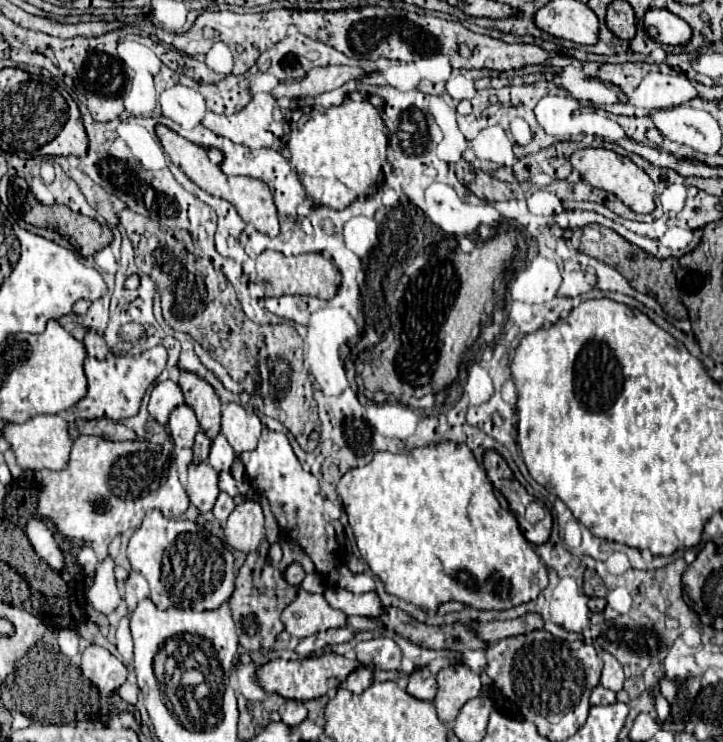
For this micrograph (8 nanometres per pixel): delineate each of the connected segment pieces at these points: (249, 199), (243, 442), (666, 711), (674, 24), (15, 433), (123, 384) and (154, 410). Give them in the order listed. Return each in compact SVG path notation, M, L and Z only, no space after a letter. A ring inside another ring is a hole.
M156 124L156 134L166 150L166 154L170 156L170 160L182 168L182 172L194 180L194 184L198 184L204 192L212 194L212 196L218 196L218 198L224 198L228 200L230 204L234 204L234 208L238 210L240 218L246 222L246 224L252 224L258 232L262 234L268 234L268 236L278 236L278 216L276 216L276 208L274 208L274 200L272 200L272 192L266 188L266 184L262 180L254 180L254 178L248 178L248 176L232 176L228 178L220 166L212 164L206 156L206 150L202 146L196 146L192 142L188 142L186 138L182 138L180 134L176 134L174 130L170 130L168 126L164 124Z
M230 402L222 410L222 434L236 454L254 450L260 438L262 422L256 414L248 414L240 404Z
M651 690L649 693L651 697L654 698L654 706L658 715L658 719L660 722L664 723L670 716L670 704L662 696L660 691Z
M650 8L644 16L644 30L654 42L662 44L686 44L692 36L692 28L666 8Z
M34 416L24 424L6 424L2 428L2 436L6 442L10 442L12 450L18 450L18 464L24 470L62 470L68 464L72 440L68 436L68 426L62 416Z
M154 346L138 354L138 358L130 354L122 354L122 356L110 354L104 360L87 356L84 361L84 372L88 378L88 392L74 406L74 414L82 420L96 420L102 416L110 420L126 420L130 416L136 416L146 390L166 368L166 360L168 354L164 346Z
M164 380L164 382L158 382L156 388L152 390L148 410L158 424L166 424L170 412L180 404L184 404L184 396L182 396L180 386L172 380Z

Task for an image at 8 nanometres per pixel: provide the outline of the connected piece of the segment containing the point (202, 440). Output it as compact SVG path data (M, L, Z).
M200 430L196 434L196 442L194 442L194 462L204 462L210 454L210 438Z

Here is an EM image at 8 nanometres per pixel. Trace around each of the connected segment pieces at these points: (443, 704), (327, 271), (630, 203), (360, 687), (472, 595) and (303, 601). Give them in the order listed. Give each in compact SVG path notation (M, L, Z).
M466 664L442 668L436 674L436 680L438 694L434 698L434 706L442 722L454 722L460 708L480 694L480 676Z
M266 250L256 258L256 272L260 282L264 284L266 296L284 296L284 294L306 294L322 300L330 300L336 296L338 284L336 266L324 258L322 254L300 254L300 256L284 256L282 252Z
M588 148L588 150L576 150L570 156L570 162L586 182L590 182L592 186L602 188L606 192L612 192L634 212L650 214L654 210L654 182L630 158L618 156L616 152L606 150L606 148Z
M362 666L362 668L354 670L354 672L348 676L344 688L348 688L348 690L354 692L354 694L362 694L372 682L374 682L374 680L372 680L372 670L366 668L366 666Z
M444 442L444 444L432 444L432 446L422 446L422 448L414 448L412 452L404 452L404 454L392 454L392 452L376 452L374 460L362 468L352 468L350 472L346 472L342 476L342 480L336 486L336 492L342 500L344 512L348 514L348 522L354 530L356 536L356 544L360 550L360 556L366 560L366 564L370 566L370 570L384 582L386 592L392 596L398 596L406 602L412 602L416 606L420 606L426 614L436 612L436 608L444 602L450 600L458 600L466 606L472 606L476 610L506 610L506 608L514 608L522 602L530 602L534 598L538 598L538 594L548 586L548 574L546 574L546 566L540 560L540 556L532 550L532 544L524 538L524 534L518 528L518 522L514 518L514 514L510 510L502 510L496 496L494 496L494 486L488 480L484 468L474 460L474 454L470 452L470 448L466 448L466 444L454 444L454 442Z
M300 590L298 598L282 612L286 632L296 638L306 638L330 628L346 628L346 620L346 614L330 608L322 594L312 594L306 590Z

